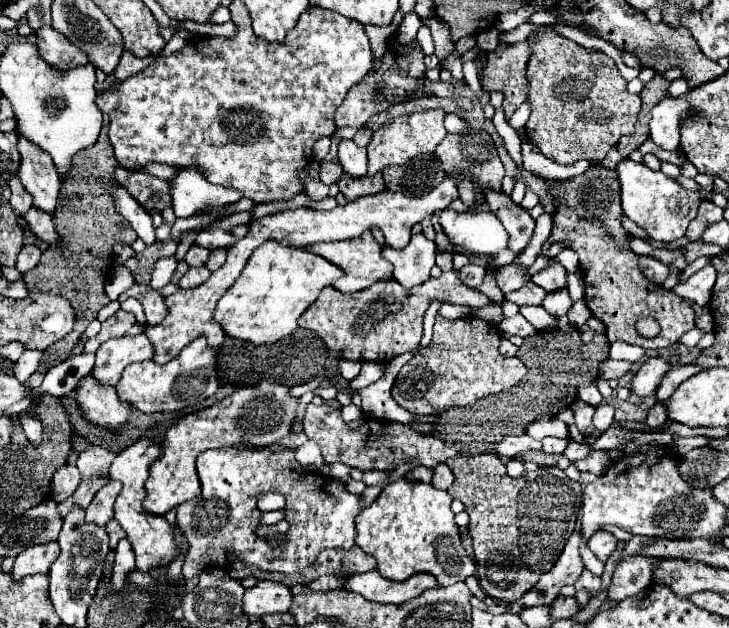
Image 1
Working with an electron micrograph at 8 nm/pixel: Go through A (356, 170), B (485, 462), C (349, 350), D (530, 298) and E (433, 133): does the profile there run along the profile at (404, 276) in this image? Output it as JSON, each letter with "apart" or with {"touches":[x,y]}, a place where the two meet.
{"A":"apart","B":"apart","C":{"touches":[411,287]},"D":"apart","E":"apart"}

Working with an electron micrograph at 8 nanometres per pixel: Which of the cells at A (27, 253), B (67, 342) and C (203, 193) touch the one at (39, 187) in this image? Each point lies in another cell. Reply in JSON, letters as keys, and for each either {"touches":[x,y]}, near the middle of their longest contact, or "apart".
{"A":"apart","B":{"touches":[58,197]},"C":"apart"}

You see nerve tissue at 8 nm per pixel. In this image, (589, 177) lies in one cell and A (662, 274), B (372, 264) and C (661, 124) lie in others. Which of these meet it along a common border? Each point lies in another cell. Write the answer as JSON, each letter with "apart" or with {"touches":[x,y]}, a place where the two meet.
{"A":{"touches":[645,275]},"B":"apart","C":"apart"}

